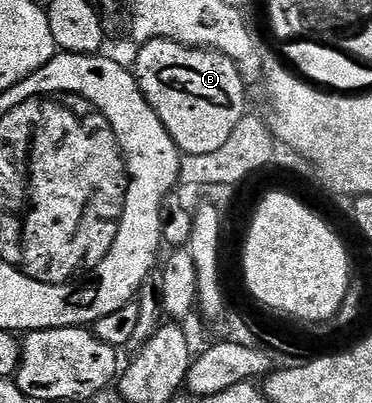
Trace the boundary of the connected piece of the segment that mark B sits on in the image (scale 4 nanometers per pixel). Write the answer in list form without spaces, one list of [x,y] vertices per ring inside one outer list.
[[[158,38],[142,43],[138,47],[139,55],[135,58],[133,73],[139,90],[145,96],[147,104],[157,112],[165,132],[175,141],[180,155],[204,155],[224,147],[225,140],[232,135],[233,128],[248,113],[248,83],[243,81],[237,64],[219,50],[209,50],[202,46],[182,46],[179,42],[170,42],[168,38]]]

